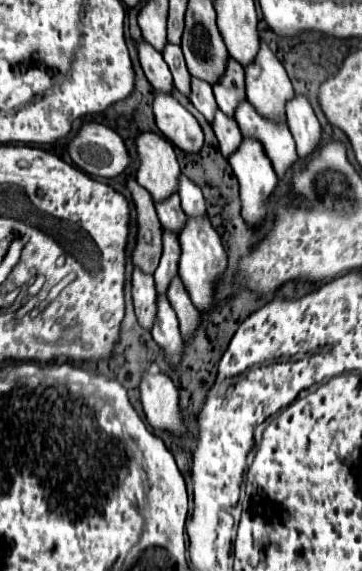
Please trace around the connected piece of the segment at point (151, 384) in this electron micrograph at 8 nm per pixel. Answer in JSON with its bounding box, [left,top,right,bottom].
[139,370,183,434]

